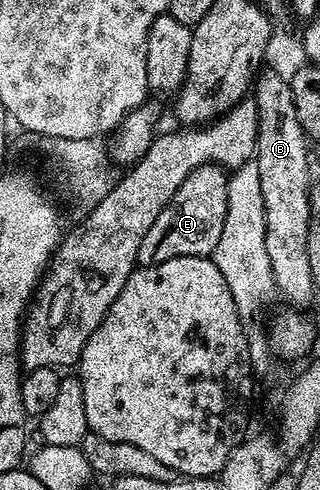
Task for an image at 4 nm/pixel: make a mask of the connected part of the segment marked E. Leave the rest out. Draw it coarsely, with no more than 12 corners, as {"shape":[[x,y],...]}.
{"shape":[[204,163],[158,213],[137,264],[211,256],[229,176]]}

